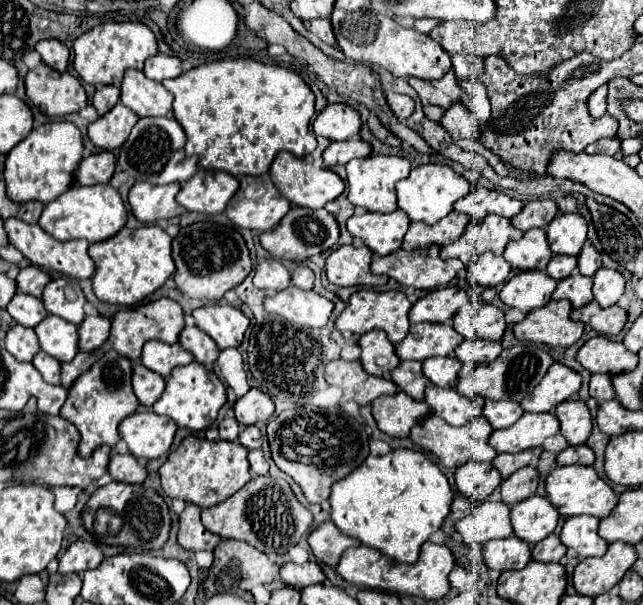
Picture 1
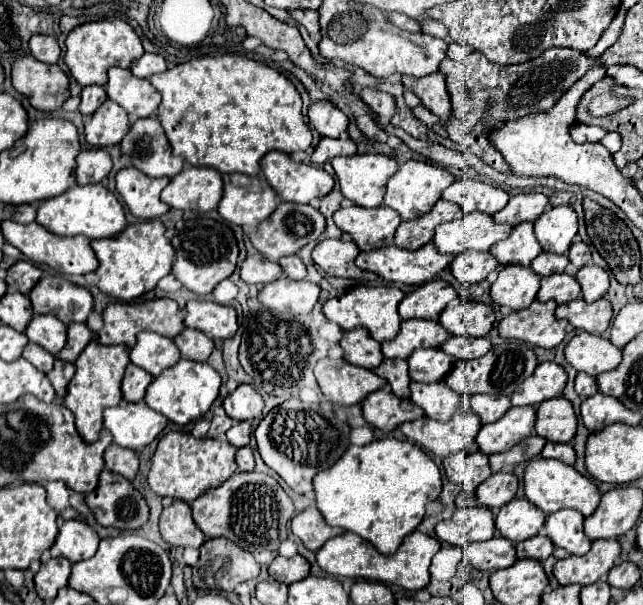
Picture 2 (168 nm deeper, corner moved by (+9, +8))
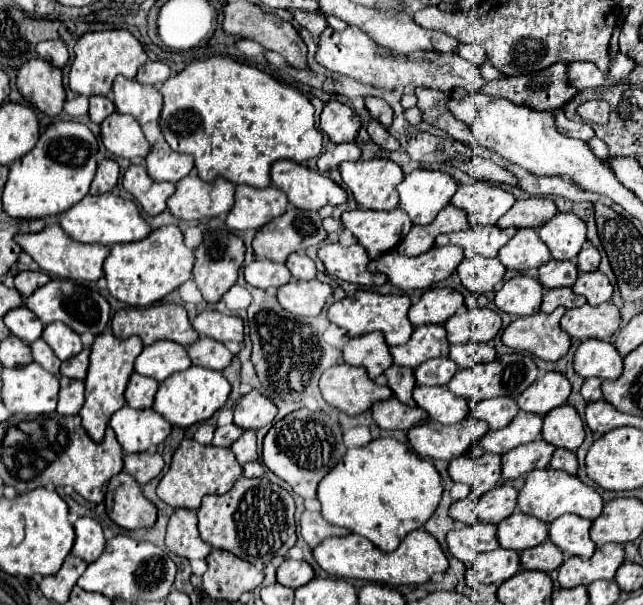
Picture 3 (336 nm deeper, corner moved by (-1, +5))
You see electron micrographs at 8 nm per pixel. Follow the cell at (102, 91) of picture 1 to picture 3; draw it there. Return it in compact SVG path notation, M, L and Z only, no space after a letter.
M90 97L90 119L94 123L102 123L108 115L112 115L116 109L114 109L114 103L110 97Z

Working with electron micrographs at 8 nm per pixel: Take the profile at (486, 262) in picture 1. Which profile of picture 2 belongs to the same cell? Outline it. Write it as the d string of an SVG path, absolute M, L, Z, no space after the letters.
M466 250L458 254L452 264L450 272L458 282L482 282L492 270L496 270L498 260L490 252L478 252L478 250Z

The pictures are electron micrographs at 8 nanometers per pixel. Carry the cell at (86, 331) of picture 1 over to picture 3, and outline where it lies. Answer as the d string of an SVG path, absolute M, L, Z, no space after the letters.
M84 347L76 357L62 363L60 373L70 379L84 379L86 371L88 371L88 355L90 355L90 347Z

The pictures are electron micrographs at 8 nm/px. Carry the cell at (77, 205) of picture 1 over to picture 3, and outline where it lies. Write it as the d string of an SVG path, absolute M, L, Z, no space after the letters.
M102 193L102 195L86 195L76 207L70 207L68 211L60 213L58 217L60 227L80 243L102 243L106 247L116 245L116 243L130 243L130 241L140 241L150 233L148 223L140 217L138 207L130 199L122 199L112 193Z

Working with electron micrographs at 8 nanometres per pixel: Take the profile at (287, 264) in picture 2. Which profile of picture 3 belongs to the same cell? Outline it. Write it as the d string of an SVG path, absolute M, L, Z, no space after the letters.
M304 251L292 253L288 257L288 261L286 261L286 267L290 269L290 273L292 273L294 279L310 281L310 279L316 277L316 265L314 265L314 261Z

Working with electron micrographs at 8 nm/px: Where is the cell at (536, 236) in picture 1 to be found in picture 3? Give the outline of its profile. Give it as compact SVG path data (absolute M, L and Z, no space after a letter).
M518 229L516 235L500 249L498 259L504 267L526 271L550 261L550 251L542 243L538 229Z

